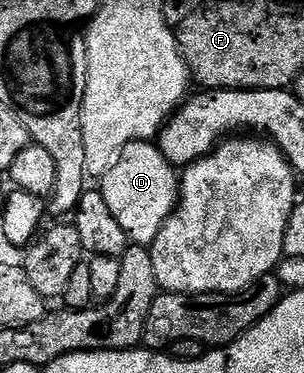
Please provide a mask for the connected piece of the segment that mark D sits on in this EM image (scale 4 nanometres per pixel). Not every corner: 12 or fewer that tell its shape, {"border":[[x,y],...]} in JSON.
{"border":[[154,141],[123,147],[100,191],[127,242],[148,247],[180,177]]}

